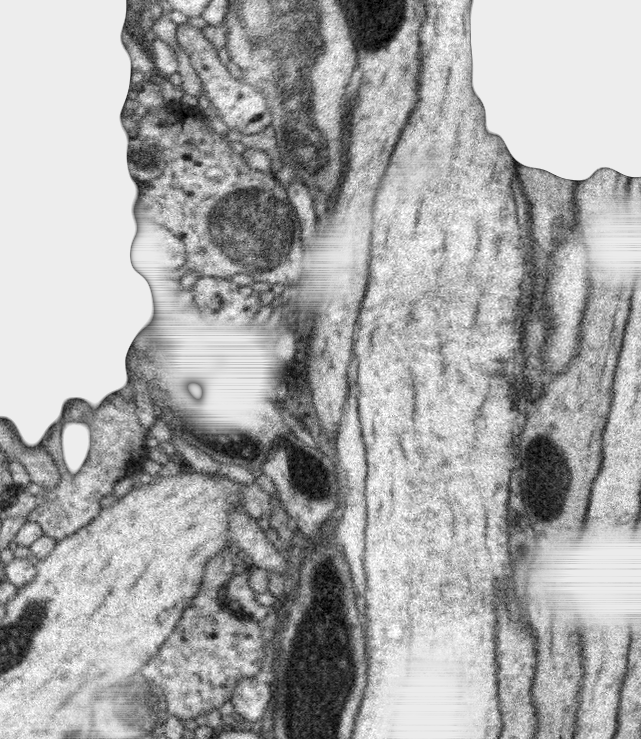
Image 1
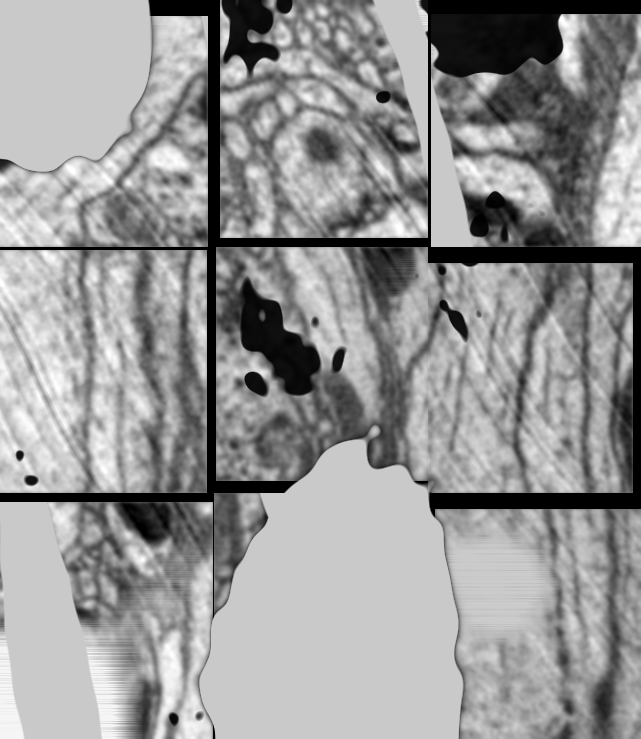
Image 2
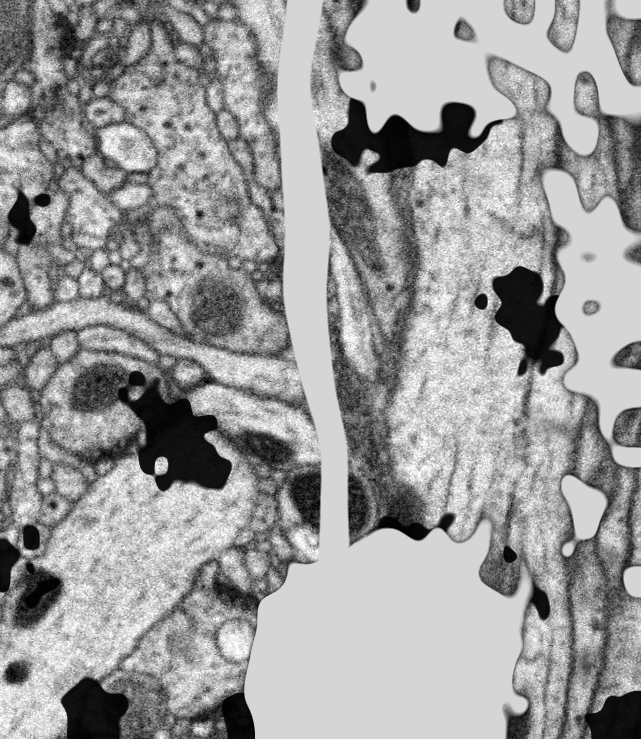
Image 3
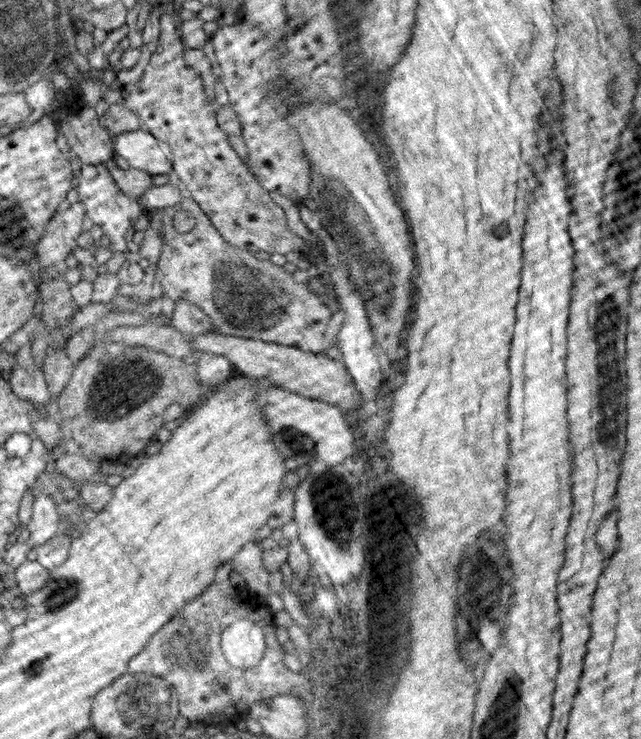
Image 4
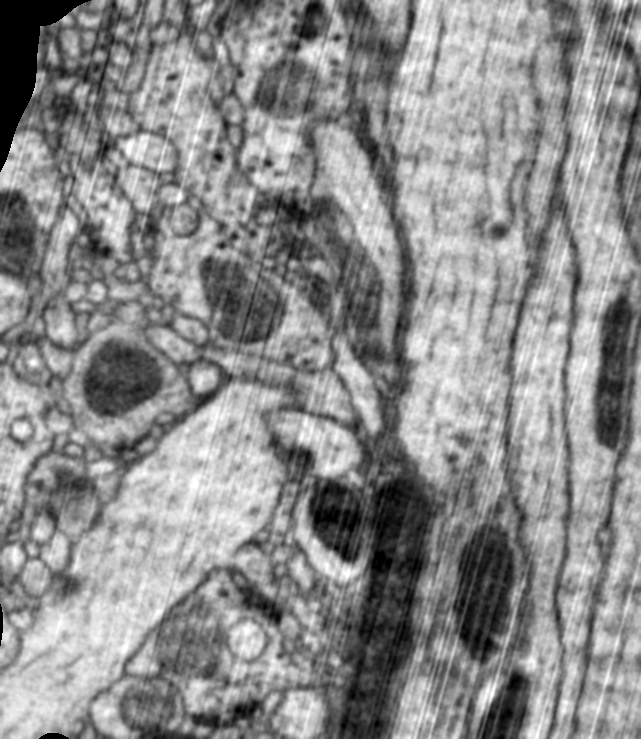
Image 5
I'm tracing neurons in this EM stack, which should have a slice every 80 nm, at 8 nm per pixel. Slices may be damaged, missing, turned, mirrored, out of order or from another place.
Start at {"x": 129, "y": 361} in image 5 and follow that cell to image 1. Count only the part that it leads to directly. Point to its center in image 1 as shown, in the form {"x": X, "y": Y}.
{"x": 97, "y": 442}

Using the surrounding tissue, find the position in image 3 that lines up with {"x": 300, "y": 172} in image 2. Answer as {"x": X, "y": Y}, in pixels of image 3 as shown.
{"x": 70, "y": 418}

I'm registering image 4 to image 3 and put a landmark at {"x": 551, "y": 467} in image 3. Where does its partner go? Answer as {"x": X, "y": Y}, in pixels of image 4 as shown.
{"x": 541, "y": 469}

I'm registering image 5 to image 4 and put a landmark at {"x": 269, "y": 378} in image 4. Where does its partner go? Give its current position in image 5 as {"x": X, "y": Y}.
{"x": 259, "y": 389}

